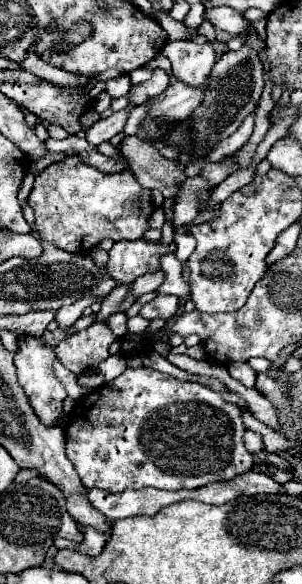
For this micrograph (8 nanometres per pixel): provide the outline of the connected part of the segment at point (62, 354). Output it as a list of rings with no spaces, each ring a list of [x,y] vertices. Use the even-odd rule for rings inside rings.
[[[92,324],[62,340],[54,350],[58,360],[74,374],[92,370],[100,360],[108,358],[108,348],[116,340],[106,324]]]

